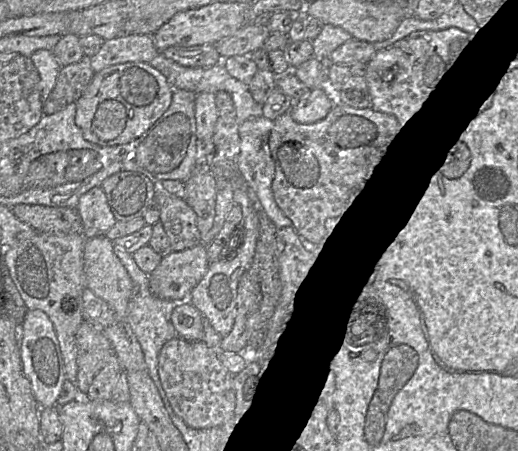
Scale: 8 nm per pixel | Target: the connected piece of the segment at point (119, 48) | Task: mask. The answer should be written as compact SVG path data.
M127 35L105 40L96 55L87 58L95 73L127 62L150 63L160 52L152 35Z

